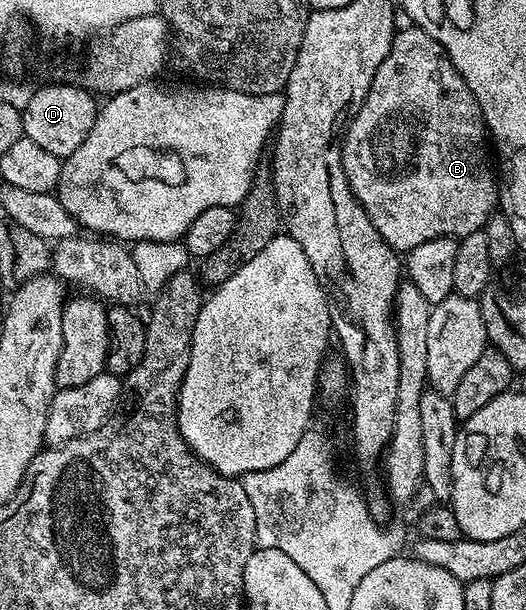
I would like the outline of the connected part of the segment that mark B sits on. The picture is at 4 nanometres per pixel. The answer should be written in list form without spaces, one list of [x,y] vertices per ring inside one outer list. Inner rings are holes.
[[[414,26],[400,29],[393,37],[387,58],[383,58],[383,66],[379,66],[379,70],[375,70],[375,78],[367,90],[367,98],[363,102],[363,106],[349,121],[349,127],[345,130],[341,145],[343,170],[347,174],[347,182],[355,194],[355,198],[363,206],[367,218],[371,218],[375,230],[379,230],[382,238],[398,254],[410,252],[415,246],[423,246],[423,242],[431,242],[435,238],[444,236],[460,238],[482,231],[499,208],[499,180],[495,175],[494,165],[493,168],[489,165],[489,152],[491,156],[491,148],[487,143],[485,119],[479,110],[479,102],[475,102],[475,94],[471,94],[467,82],[463,82],[459,70],[455,70],[451,58],[443,50],[443,46],[439,46],[439,42],[435,42],[435,38],[431,38],[431,34],[427,34],[422,28]]]

